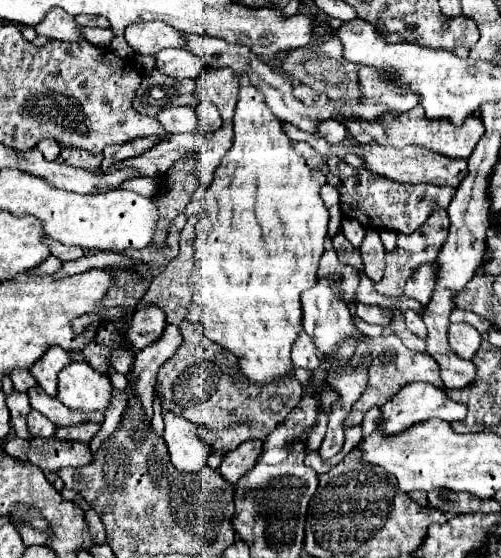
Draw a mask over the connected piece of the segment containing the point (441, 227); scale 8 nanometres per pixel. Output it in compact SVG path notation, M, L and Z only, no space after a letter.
M433 212L431 214L431 220L427 220L419 230L415 230L413 234L405 236L405 234L399 234L397 238L397 248L393 252L389 252L385 256L385 276L381 282L375 284L375 290L381 294L381 296L403 296L403 286L407 282L407 276L411 272L415 272L415 268L419 268L419 264L423 262L429 262L429 260L435 260L437 254L439 254L439 248L445 244L447 240L447 232L449 232L449 216L447 212Z

